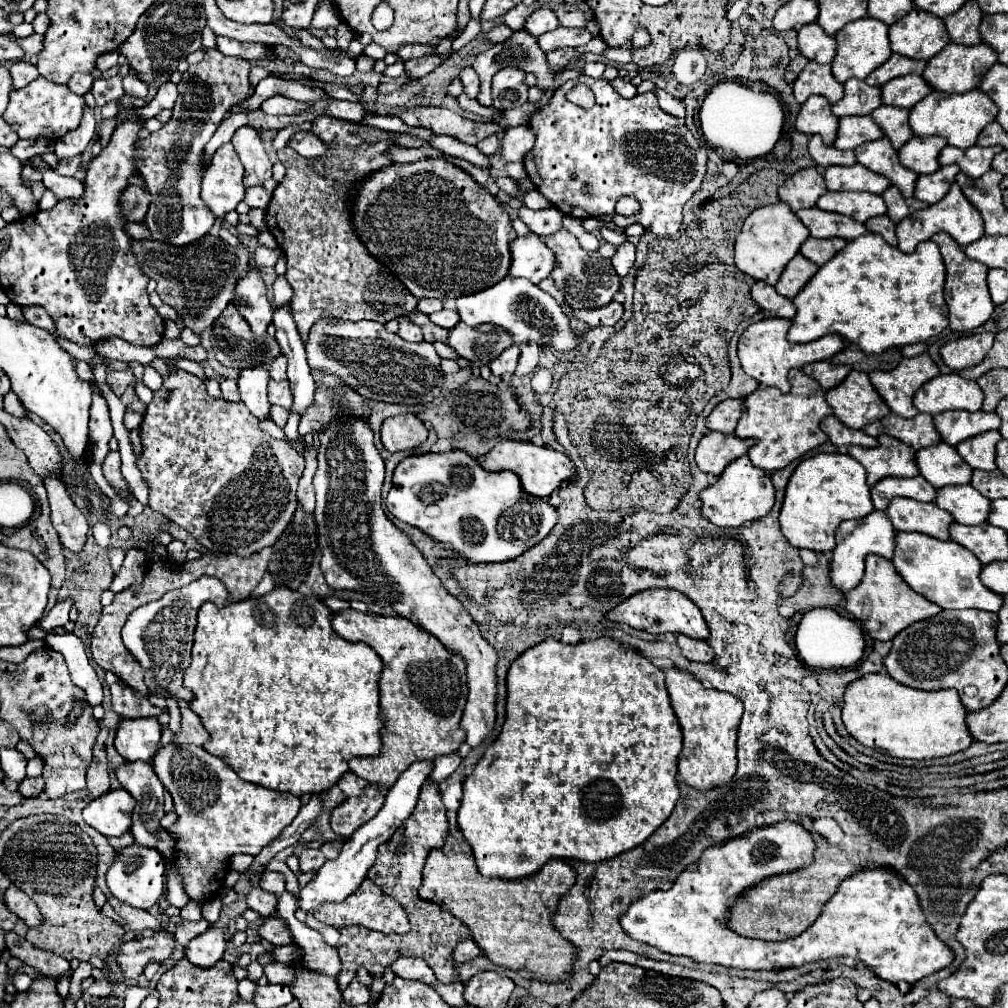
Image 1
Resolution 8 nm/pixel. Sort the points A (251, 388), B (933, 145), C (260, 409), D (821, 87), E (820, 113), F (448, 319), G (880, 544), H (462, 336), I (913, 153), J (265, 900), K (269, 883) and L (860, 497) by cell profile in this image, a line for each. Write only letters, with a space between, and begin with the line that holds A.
A C
B I
D
E
F
G
H
J
K
L

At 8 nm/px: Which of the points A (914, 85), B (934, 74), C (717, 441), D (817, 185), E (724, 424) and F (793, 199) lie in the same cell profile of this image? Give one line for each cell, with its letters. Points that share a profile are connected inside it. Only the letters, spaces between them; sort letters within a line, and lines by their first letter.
A
B
C
D F
E

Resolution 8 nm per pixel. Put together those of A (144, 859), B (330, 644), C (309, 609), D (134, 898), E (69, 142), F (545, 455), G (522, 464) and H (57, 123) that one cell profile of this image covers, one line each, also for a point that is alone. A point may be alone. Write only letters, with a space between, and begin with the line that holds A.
A D
B C
E
F G
H

